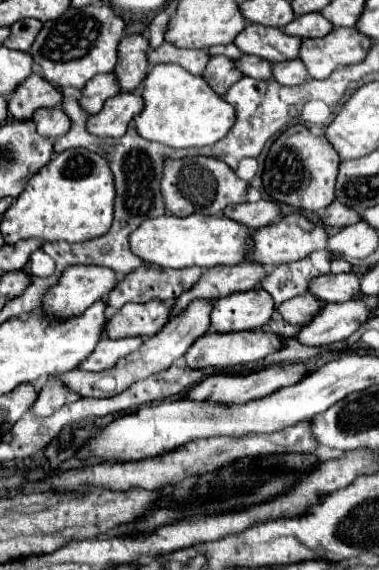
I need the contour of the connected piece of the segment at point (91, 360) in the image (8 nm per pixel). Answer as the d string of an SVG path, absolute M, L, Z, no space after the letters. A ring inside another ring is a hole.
M102 337L96 345L96 349L86 357L80 365L80 369L86 371L106 371L110 369L118 359L130 355L142 345L140 337L126 337L126 339L108 339Z

